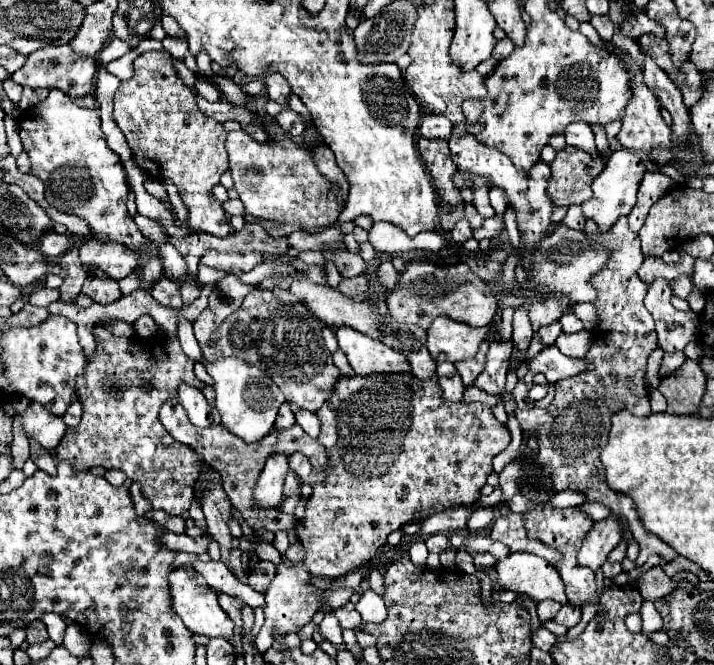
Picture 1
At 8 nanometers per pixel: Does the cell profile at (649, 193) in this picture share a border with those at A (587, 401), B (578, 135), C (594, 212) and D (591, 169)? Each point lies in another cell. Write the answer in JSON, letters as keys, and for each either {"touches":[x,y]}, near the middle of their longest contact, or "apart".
{"A":{"touches":[628,226]},"B":"apart","C":{"touches":[637,191]},"D":"apart"}

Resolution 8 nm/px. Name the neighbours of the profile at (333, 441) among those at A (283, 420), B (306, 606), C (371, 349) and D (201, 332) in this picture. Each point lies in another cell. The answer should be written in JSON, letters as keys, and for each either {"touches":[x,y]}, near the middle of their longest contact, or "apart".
{"A":"apart","B":{"touches":[307,569]},"C":{"touches":[383,373]},"D":{"touches":[330,393]}}

